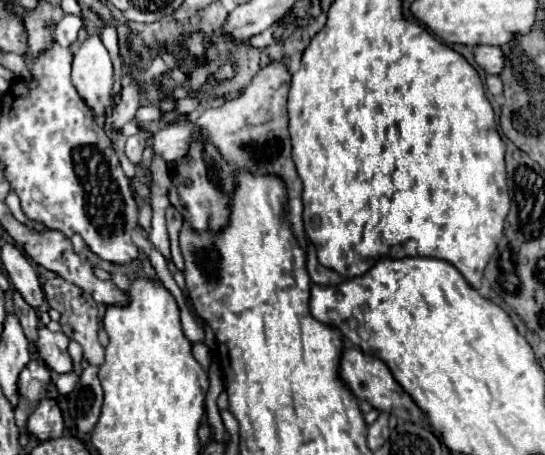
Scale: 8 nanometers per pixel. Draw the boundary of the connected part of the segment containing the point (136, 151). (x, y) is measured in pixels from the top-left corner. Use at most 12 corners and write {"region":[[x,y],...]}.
{"region":[[140,128],[126,140],[126,156],[134,164],[142,160],[142,152],[154,132]]}

